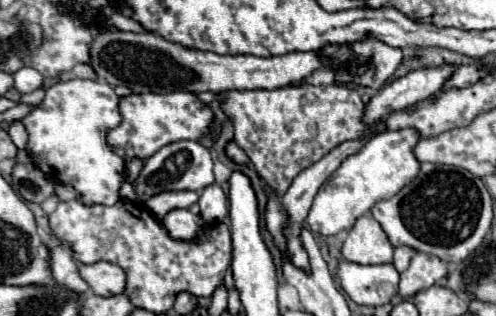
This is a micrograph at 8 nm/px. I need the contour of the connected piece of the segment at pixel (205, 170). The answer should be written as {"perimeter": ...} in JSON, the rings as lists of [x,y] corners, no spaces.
{"perimeter":[[[180,140],[180,142],[172,142],[168,146],[162,146],[154,156],[150,156],[138,176],[138,180],[134,182],[138,198],[146,200],[152,194],[164,192],[164,190],[202,190],[210,184],[214,184],[214,174],[212,174],[212,158],[210,152],[200,144],[200,142],[188,142],[188,140]]]}

